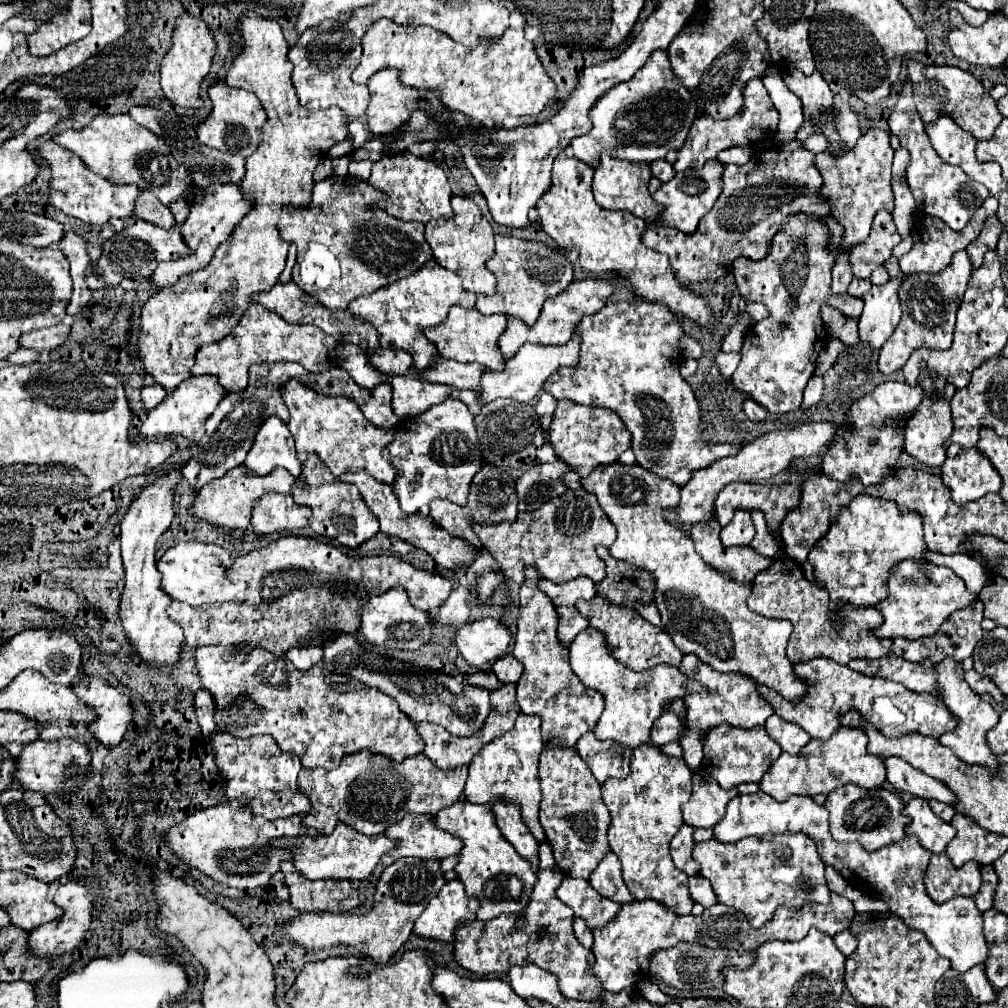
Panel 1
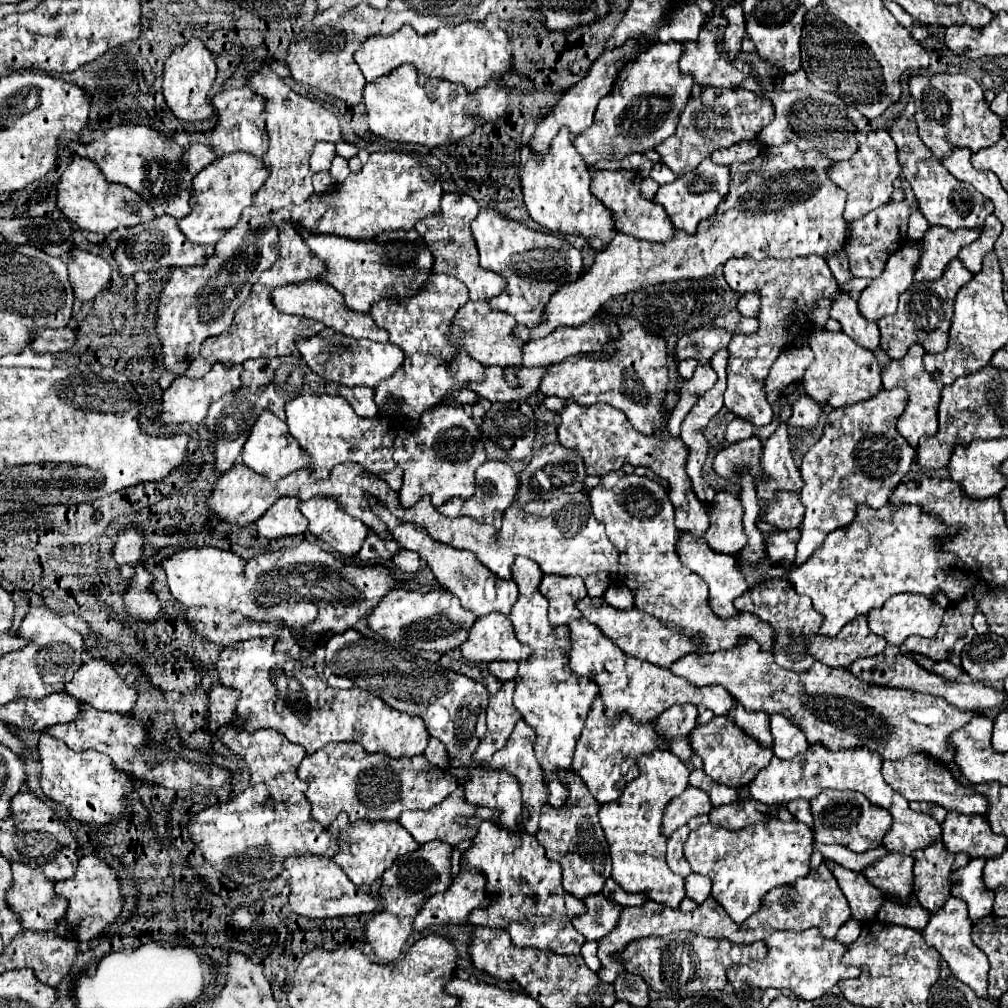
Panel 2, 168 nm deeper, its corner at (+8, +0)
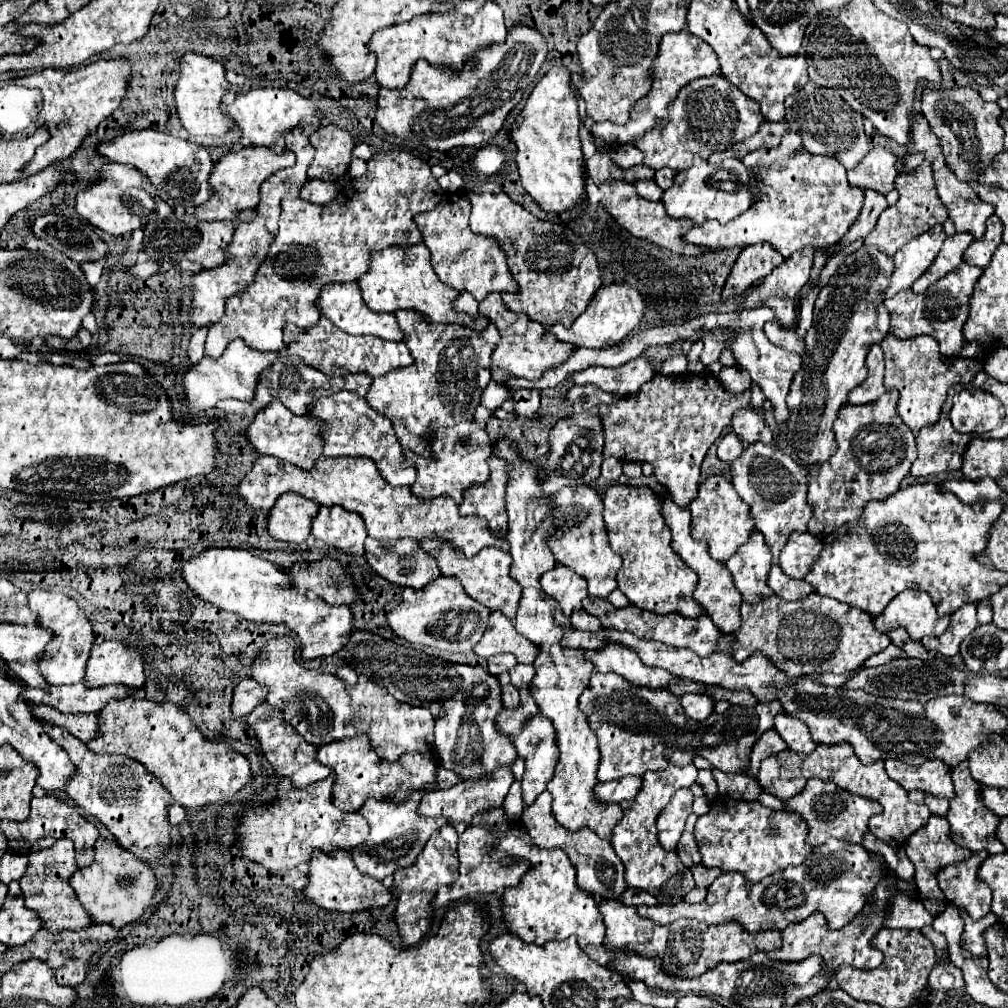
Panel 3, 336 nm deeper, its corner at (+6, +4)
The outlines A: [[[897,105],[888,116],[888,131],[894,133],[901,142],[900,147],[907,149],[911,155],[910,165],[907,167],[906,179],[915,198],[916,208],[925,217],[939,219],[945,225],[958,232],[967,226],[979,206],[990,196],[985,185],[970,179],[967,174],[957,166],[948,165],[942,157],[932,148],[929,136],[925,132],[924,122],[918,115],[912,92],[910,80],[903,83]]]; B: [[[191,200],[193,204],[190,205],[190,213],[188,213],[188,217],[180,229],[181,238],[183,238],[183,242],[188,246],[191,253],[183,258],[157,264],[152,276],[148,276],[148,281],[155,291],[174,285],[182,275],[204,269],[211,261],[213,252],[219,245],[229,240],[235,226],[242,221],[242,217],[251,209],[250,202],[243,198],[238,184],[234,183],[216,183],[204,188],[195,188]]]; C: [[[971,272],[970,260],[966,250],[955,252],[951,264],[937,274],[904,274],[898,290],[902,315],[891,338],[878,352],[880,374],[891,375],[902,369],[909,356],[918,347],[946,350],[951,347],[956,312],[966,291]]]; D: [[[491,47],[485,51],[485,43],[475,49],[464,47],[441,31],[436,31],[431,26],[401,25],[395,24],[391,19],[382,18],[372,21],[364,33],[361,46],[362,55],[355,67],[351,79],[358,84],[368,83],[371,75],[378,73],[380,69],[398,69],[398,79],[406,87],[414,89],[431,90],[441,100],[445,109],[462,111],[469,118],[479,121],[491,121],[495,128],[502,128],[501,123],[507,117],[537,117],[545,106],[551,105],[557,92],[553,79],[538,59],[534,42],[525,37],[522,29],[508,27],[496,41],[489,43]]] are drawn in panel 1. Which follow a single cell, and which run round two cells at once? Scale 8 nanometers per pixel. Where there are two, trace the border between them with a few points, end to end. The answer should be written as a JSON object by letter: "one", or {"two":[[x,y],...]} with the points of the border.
{"A":"one","B":"one","C":"one","D":"one"}

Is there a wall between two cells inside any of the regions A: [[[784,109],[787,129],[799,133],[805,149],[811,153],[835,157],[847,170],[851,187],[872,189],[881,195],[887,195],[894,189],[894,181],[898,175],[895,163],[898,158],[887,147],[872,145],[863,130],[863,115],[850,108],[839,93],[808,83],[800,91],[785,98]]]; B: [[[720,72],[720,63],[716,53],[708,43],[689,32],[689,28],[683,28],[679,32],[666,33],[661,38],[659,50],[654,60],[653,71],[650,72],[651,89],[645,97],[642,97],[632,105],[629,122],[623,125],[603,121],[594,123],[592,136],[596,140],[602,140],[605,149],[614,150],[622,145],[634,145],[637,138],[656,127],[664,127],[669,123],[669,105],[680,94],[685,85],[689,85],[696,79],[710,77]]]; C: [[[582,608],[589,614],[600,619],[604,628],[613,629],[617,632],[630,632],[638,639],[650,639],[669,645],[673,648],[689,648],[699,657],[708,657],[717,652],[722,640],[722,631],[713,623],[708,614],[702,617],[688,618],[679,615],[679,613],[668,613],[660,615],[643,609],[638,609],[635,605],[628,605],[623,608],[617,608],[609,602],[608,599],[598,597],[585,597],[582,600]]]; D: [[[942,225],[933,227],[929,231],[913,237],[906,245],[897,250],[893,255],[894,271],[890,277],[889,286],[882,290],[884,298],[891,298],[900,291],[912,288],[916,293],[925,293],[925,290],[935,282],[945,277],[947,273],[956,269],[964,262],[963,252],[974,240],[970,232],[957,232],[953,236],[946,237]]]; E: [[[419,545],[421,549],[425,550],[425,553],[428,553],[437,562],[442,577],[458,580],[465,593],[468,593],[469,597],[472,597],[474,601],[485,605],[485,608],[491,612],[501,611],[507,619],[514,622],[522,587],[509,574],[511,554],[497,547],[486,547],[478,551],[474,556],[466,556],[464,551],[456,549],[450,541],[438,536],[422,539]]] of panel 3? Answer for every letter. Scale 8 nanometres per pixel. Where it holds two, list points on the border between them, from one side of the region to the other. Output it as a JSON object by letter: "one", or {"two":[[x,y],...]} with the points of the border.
{"A":{"two":[[872,145],[858,163],[847,170]]},"B":"one","C":"one","D":{"two":[[946,237],[930,265],[912,283],[912,287]]},"E":"one"}

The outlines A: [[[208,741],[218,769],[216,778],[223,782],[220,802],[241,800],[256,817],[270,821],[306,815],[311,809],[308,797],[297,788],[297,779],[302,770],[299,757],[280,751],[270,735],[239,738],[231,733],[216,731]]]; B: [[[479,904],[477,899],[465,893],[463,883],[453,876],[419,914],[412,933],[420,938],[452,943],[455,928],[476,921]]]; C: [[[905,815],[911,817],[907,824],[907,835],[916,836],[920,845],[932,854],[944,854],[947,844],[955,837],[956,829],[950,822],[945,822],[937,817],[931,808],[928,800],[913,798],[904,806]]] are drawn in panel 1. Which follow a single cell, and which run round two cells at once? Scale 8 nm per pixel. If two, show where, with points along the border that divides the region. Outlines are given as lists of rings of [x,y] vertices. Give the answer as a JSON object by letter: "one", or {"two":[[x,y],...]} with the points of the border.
{"A":"one","B":"one","C":"one"}

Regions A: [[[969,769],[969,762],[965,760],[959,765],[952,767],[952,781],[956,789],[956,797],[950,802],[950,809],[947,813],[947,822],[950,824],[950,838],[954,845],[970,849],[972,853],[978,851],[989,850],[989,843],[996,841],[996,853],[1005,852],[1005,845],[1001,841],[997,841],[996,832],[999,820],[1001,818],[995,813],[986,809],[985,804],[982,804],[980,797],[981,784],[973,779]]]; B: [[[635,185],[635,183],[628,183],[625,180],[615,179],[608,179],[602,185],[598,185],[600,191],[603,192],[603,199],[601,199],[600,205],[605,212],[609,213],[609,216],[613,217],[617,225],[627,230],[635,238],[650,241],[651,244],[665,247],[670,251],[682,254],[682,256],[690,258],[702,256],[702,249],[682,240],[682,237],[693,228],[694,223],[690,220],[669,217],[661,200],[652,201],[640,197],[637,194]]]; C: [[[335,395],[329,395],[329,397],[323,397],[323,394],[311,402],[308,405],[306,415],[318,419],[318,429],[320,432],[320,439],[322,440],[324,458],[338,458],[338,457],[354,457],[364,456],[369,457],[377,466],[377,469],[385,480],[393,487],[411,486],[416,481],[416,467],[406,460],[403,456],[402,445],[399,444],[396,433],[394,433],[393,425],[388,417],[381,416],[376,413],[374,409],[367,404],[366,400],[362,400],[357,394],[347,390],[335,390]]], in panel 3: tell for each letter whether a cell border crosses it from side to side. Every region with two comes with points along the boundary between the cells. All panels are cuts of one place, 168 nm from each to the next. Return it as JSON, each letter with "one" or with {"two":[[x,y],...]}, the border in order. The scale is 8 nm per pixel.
{"A":"one","B":"one","C":"one"}

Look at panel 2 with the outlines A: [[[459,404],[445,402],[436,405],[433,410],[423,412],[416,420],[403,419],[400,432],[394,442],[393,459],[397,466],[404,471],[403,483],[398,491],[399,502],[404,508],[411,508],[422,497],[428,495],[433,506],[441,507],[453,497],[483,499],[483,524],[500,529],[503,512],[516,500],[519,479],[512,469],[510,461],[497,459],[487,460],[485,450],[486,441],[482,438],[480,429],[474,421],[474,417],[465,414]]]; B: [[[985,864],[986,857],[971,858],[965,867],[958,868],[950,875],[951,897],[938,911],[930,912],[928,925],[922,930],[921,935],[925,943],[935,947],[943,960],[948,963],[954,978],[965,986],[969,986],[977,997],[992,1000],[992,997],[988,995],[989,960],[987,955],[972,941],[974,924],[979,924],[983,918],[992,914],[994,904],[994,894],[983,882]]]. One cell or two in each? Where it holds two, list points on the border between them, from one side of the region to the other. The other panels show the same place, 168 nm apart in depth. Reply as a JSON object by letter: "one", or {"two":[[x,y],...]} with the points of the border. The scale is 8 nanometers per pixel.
{"A":{"two":[[487,461],[475,471],[476,487],[470,496]]},"B":{"two":[[951,896],[957,896],[965,903],[968,916],[974,923]]}}

